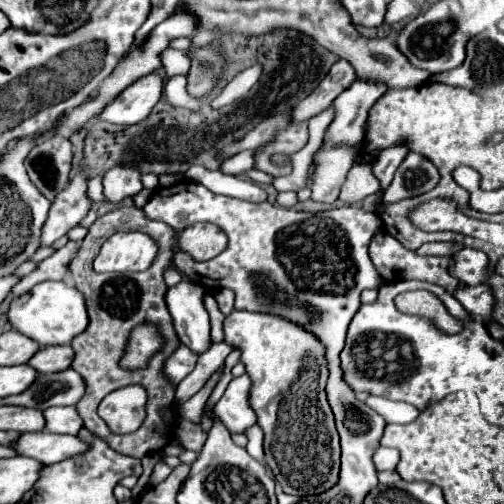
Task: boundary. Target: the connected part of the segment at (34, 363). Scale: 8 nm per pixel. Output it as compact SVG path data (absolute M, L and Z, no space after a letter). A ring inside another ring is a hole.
M66 344L66 346L40 348L38 356L34 356L34 360L30 360L28 364L42 374L52 374L70 368L72 360L74 360L74 350L70 344Z

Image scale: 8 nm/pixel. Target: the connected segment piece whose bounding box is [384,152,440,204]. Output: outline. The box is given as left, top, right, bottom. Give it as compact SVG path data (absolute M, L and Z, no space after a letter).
M412 152L402 160L398 170L394 172L394 180L384 192L384 204L424 194L432 190L438 180L440 174L434 168L434 164L430 164L430 160L426 160L424 156Z

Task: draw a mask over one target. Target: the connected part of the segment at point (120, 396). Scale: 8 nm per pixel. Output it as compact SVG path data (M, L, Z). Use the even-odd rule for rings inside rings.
M126 386L114 390L102 400L98 414L112 433L130 434L137 430L146 418L146 390L142 386Z

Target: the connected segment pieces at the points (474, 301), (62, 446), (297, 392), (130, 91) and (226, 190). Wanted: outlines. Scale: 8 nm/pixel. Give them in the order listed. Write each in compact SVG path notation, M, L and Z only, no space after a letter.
M460 286L452 294L466 308L466 312L470 312L472 316L480 316L484 322L490 322L490 306L494 304L494 296L488 286Z
M30 432L22 434L20 440L14 444L14 448L22 456L30 456L36 460L42 460L42 464L56 464L66 458L72 458L76 454L88 452L88 444L82 442L76 436L68 434L50 434L50 432Z
M234 310L230 316L226 316L224 334L230 346L242 350L240 360L252 378L250 406L256 412L258 424L264 430L264 456L266 456L264 460L270 466L274 480L282 486L286 494L298 494L298 496L318 494L334 486L340 470L340 442L334 426L334 414L326 400L326 382L330 370L328 370L324 344L318 340L318 336L314 336L296 322L290 322L276 314L246 312L246 310Z
M160 74L144 76L142 80L136 80L134 86L126 88L126 92L122 92L122 96L118 96L118 100L114 100L114 104L110 104L110 108L106 108L98 118L112 124L138 124L148 118L152 108L158 104L162 88L164 80Z
M196 164L190 170L186 170L186 178L192 182L204 184L214 194L242 198L248 202L264 202L266 200L266 192L262 188L258 188L254 182L240 180L236 176L223 174L220 170L208 170L208 168Z

